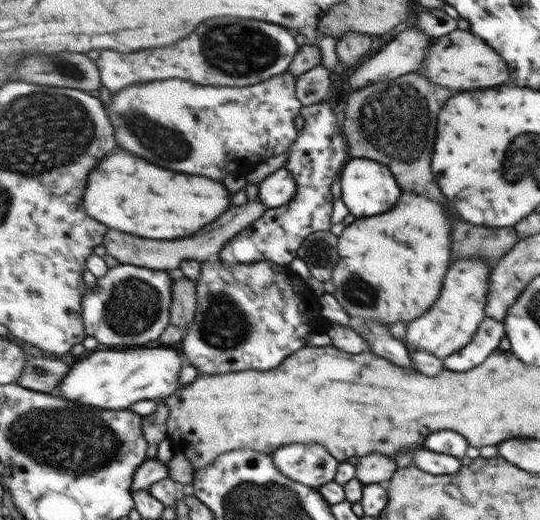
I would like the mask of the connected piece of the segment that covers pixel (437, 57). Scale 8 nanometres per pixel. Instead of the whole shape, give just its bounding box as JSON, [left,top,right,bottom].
[420,29,510,90]

